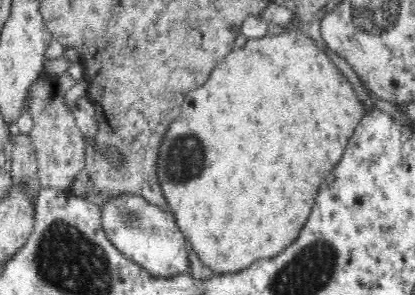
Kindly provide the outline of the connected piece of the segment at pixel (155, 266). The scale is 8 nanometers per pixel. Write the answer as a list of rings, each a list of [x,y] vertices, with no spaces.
[[[120,194],[117,197],[106,197],[102,206],[99,207],[98,221],[102,226],[102,231],[106,234],[106,238],[110,240],[110,244],[118,249],[118,252],[124,254],[126,258],[138,262],[150,273],[157,274],[160,277],[170,277],[170,275],[176,273],[189,272],[189,257],[187,256],[189,252],[186,248],[186,237],[175,222],[175,217],[172,213],[166,212],[160,207],[158,209],[156,205],[151,204],[142,196],[130,194],[124,196],[124,194]]]

